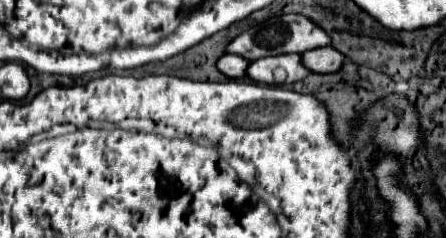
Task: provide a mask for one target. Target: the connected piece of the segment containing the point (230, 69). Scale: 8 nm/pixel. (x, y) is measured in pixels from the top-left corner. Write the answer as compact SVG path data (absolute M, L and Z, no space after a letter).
M225 54L225 56L219 58L217 68L219 68L227 78L245 78L249 64L251 64L251 62L247 62L243 56Z

